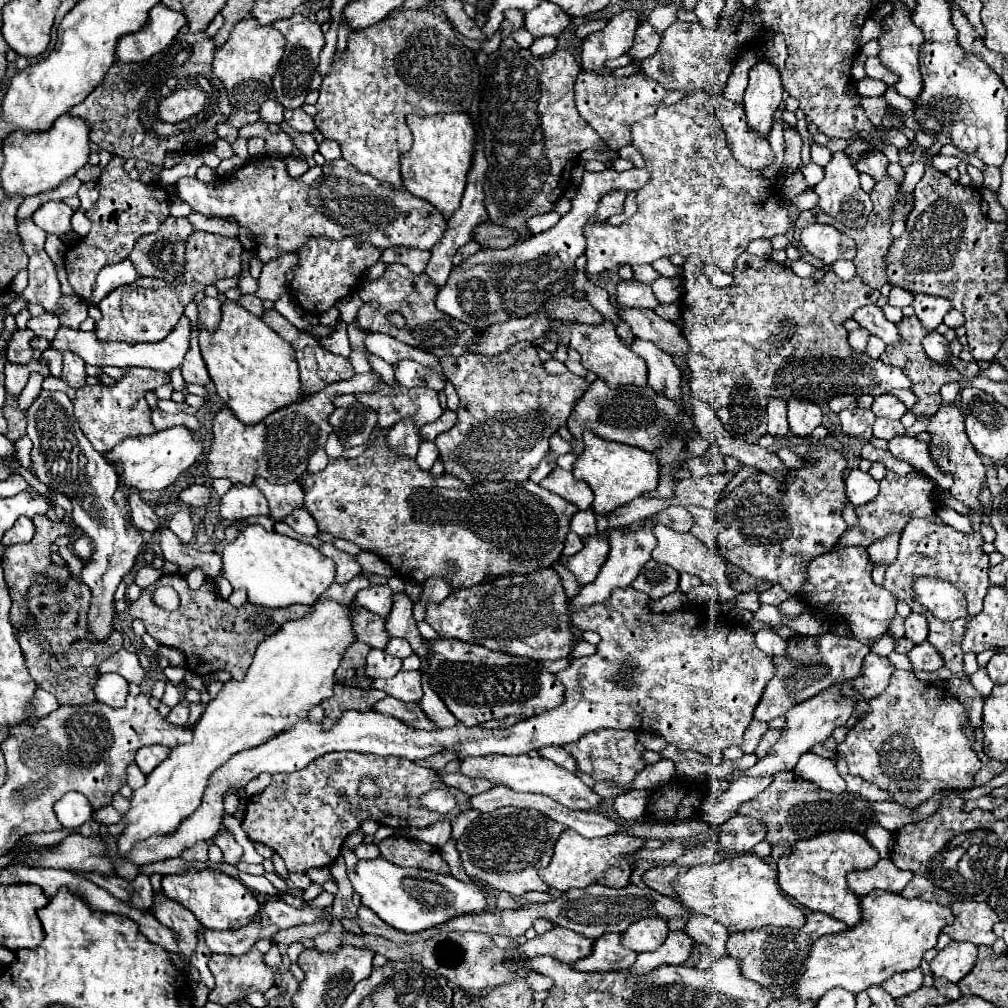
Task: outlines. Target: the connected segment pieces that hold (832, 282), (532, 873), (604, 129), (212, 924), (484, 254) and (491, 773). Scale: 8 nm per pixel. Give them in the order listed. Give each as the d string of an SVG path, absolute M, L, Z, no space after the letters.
M742 253L734 267L734 281L730 287L718 289L700 271L700 259L690 257L684 263L684 295L680 311L684 319L684 337L690 345L687 366L691 373L688 384L690 399L706 401L718 413L722 427L734 433L734 437L748 443L758 443L766 433L766 395L812 395L812 403L828 403L836 395L872 395L878 397L890 389L908 389L910 379L898 367L884 365L854 351L848 343L844 321L854 315L858 307L876 303L880 291L874 291L854 277L852 281L838 279L832 271L822 281L802 279L792 273L790 267L776 263L774 259L762 259L750 253Z
M502 807L492 813L480 815L466 833L456 841L456 849L462 859L462 867L470 877L484 879L490 887L508 893L530 891L547 892L546 883L538 877L538 871L552 859L554 845L566 827L556 823L548 815L534 809Z
M582 71L576 79L574 85L574 101L576 101L576 109L580 113L582 119L586 119L586 123L590 123L590 127L602 137L604 145L612 151L618 151L624 145L632 143L632 131L630 127L648 117L654 115L654 111L658 109L662 97L666 95L666 89L660 87L658 83L654 83L648 77L600 77L596 73L586 73Z
M212 867L208 869L186 869L184 873L164 875L162 877L162 891L168 899L174 899L182 903L186 909L194 913L194 917L200 921L204 929L240 929L248 923L252 923L258 903L252 891L242 885L238 879L228 877L222 871L216 871Z
M633 167L623 172L613 169L597 173L584 171L582 183L572 199L572 209L560 219L558 225L508 249L480 249L476 255L452 267L446 285L438 291L436 307L476 329L486 329L488 325L504 323L506 319L530 315L546 299L562 293L576 275L574 261L586 249L582 227L596 213L598 201L616 189L626 193L637 192L648 181L649 174L645 168Z
M484 755L484 757L464 757L460 761L460 773L476 779L488 779L490 783L504 785L518 793L536 793L546 795L558 803L562 803L568 809L594 809L600 803L600 797L586 787L574 773L558 767L556 763L550 763L544 757L532 757L532 755Z

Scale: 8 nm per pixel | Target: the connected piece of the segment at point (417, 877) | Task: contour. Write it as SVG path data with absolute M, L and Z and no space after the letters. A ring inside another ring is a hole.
M382 857L368 861L360 859L348 871L348 879L364 907L372 909L384 923L404 933L418 933L462 913L482 913L488 907L488 893L474 883L464 883L452 875L424 869L404 869Z

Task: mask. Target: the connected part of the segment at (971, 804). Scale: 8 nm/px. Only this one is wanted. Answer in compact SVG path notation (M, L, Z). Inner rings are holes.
M982 795L982 797L978 797L978 799L970 799L970 801L966 801L966 807L964 807L964 809L966 809L966 811L972 811L972 809L992 811L996 801L998 801L998 799L992 797L992 795Z

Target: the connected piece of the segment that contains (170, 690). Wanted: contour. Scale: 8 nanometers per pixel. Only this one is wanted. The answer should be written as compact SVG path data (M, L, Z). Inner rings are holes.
M168 681L168 685L166 685L166 691L164 691L162 701L164 701L168 707L174 707L174 705L180 703L180 691L178 691L178 687L172 685L170 681Z

